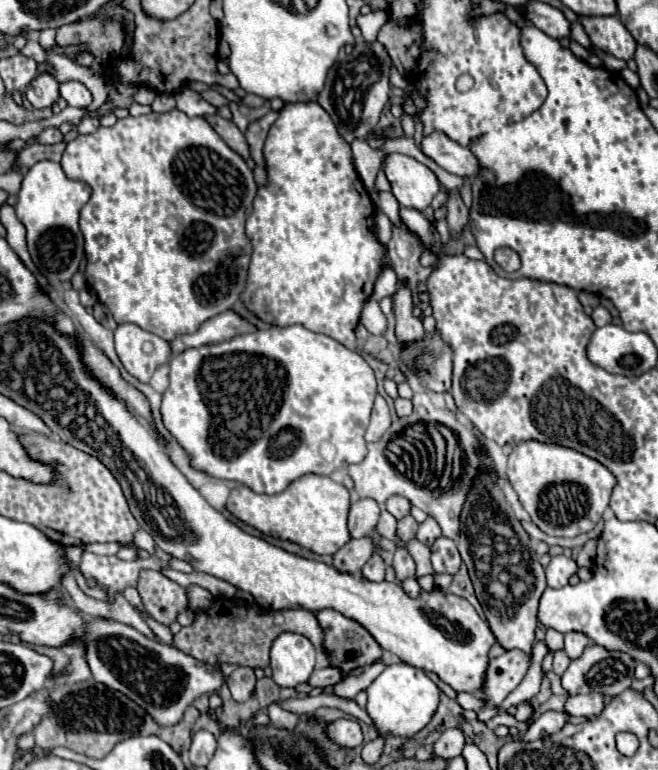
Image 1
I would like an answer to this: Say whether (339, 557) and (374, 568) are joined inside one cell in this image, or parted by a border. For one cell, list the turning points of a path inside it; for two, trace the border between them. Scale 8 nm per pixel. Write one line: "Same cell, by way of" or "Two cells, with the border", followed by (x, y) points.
Two cells, with the border (358, 574), (359, 571), (362, 570), (362, 568), (364, 567), (364, 564), (372, 557), (372, 554), (375, 554), (378, 551)

